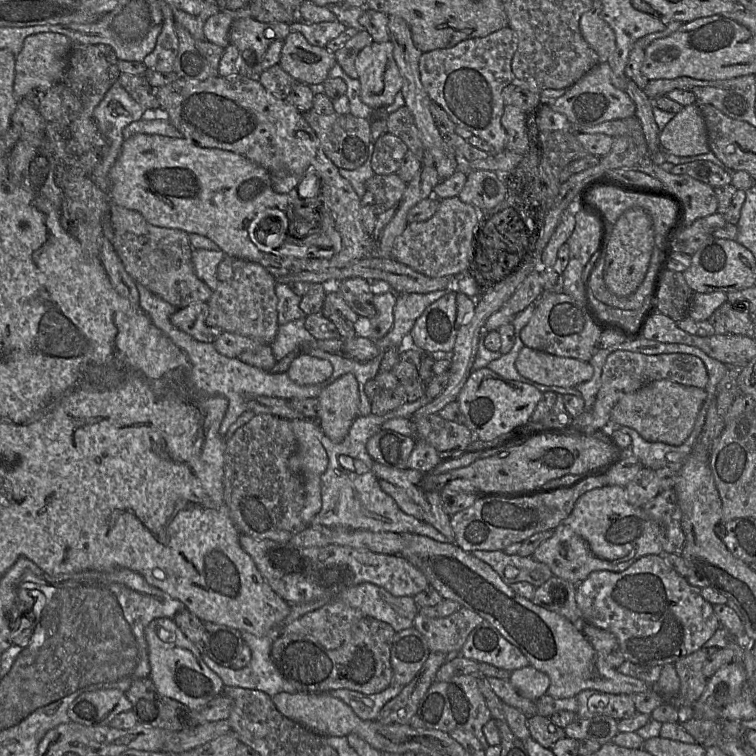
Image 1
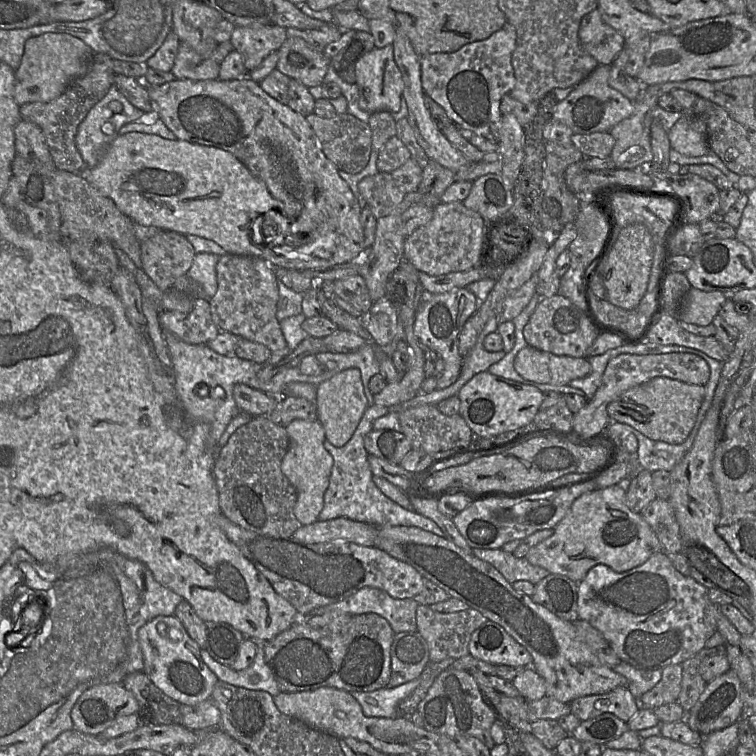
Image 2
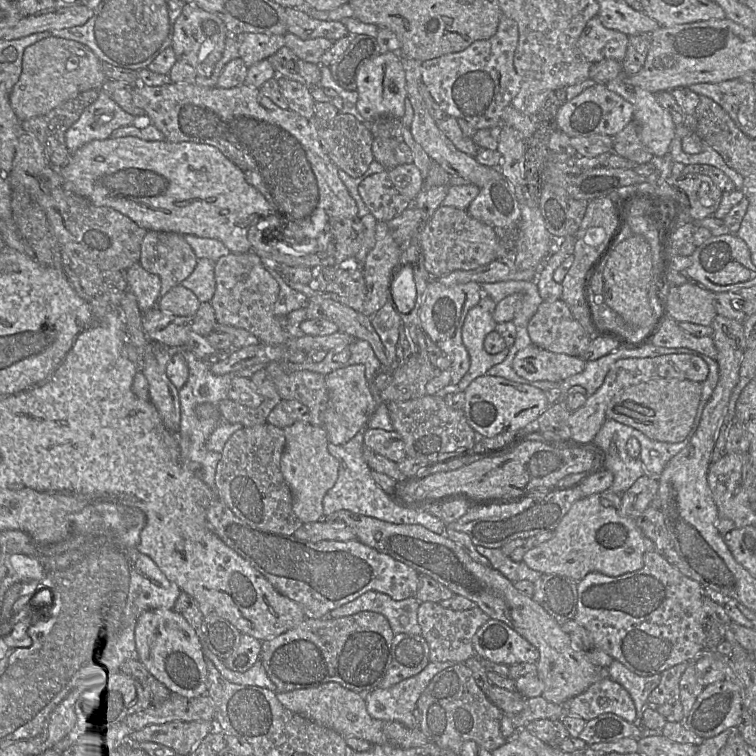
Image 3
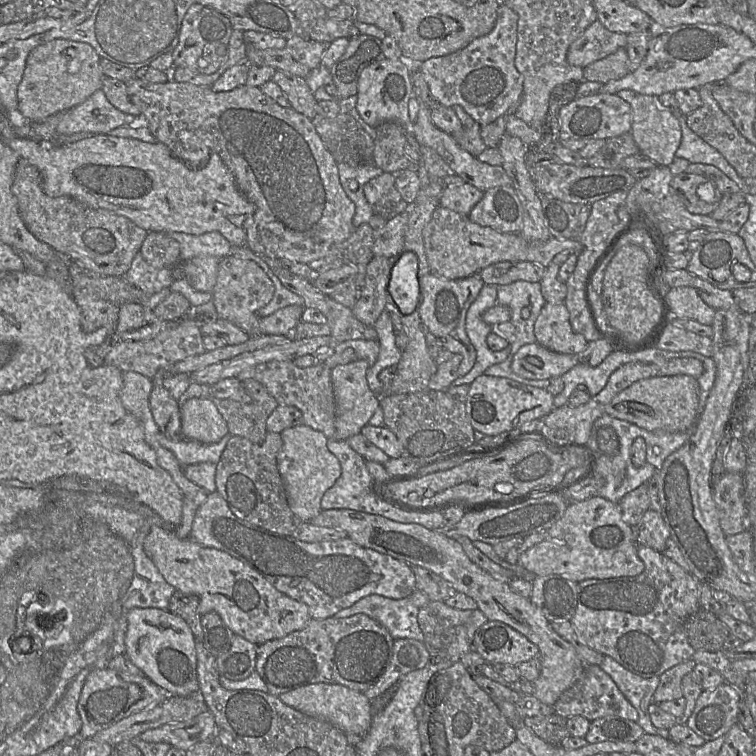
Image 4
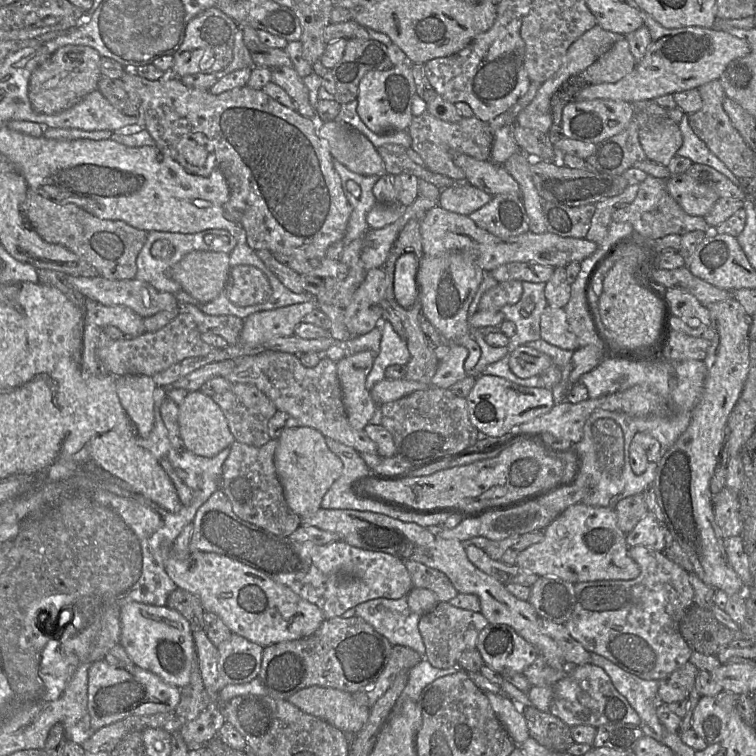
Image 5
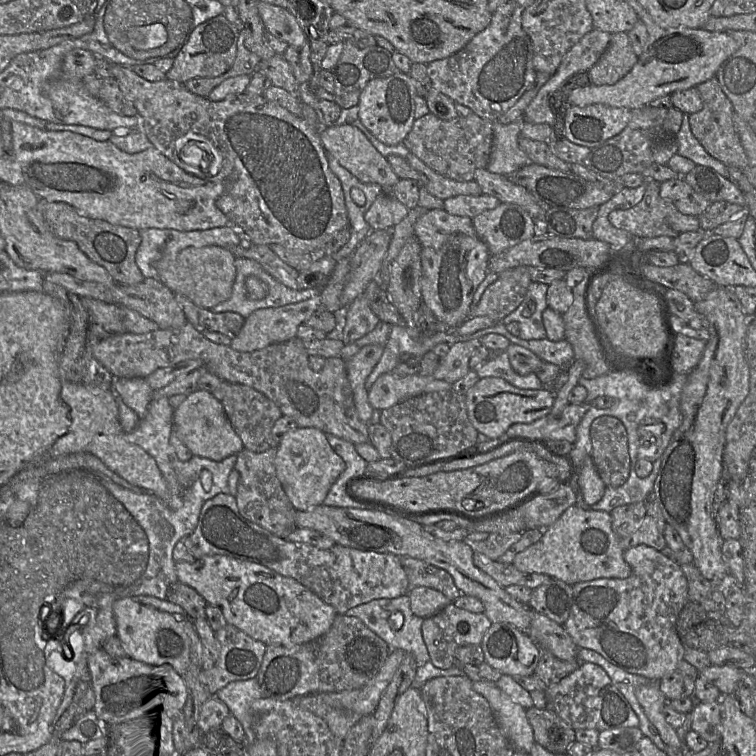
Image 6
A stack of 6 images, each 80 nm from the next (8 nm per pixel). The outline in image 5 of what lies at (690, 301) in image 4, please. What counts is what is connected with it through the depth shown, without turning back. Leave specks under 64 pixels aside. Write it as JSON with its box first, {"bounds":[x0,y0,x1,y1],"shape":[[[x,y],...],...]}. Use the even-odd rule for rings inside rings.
{"bounds":[667,288,710,327],"shape":[[[680,288],[667,289],[673,315],[685,320],[691,327],[710,326],[710,313],[707,306],[691,293]]]}

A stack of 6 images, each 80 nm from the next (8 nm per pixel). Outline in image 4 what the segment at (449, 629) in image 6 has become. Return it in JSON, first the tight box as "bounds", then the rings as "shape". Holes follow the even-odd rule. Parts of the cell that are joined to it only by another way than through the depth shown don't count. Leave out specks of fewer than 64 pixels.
{"bounds":[418,601,488,664],"shape":[[[430,601],[419,609],[418,624],[424,636],[424,644],[433,664],[460,662],[462,655],[473,649],[476,631],[488,622],[487,617],[478,608],[474,610],[458,610],[444,602]]]}

